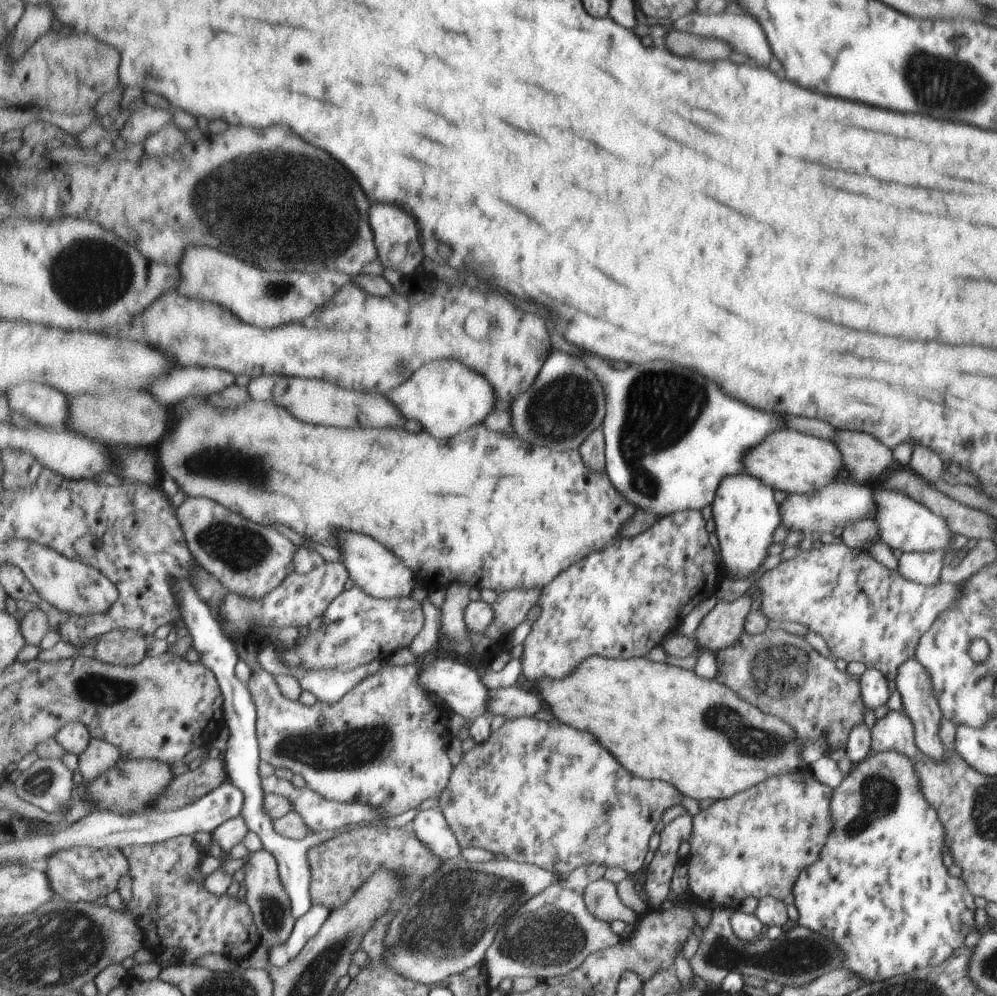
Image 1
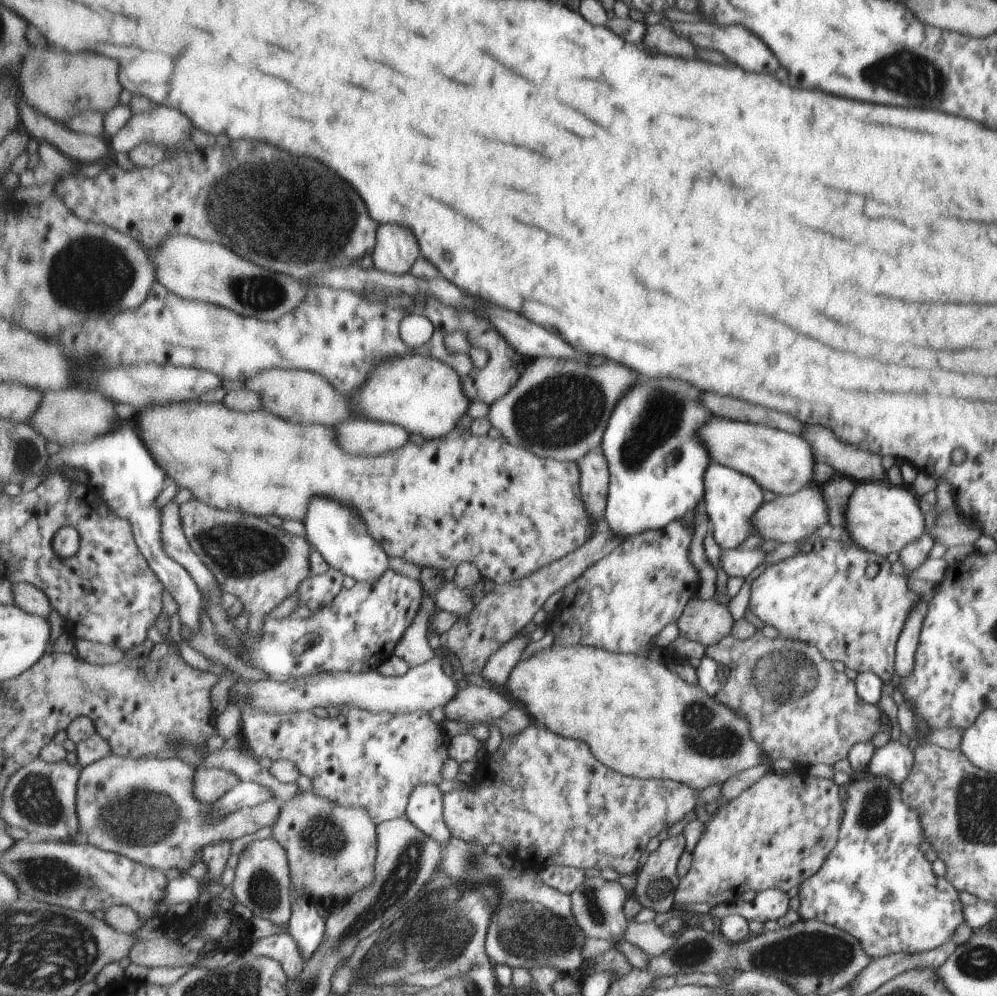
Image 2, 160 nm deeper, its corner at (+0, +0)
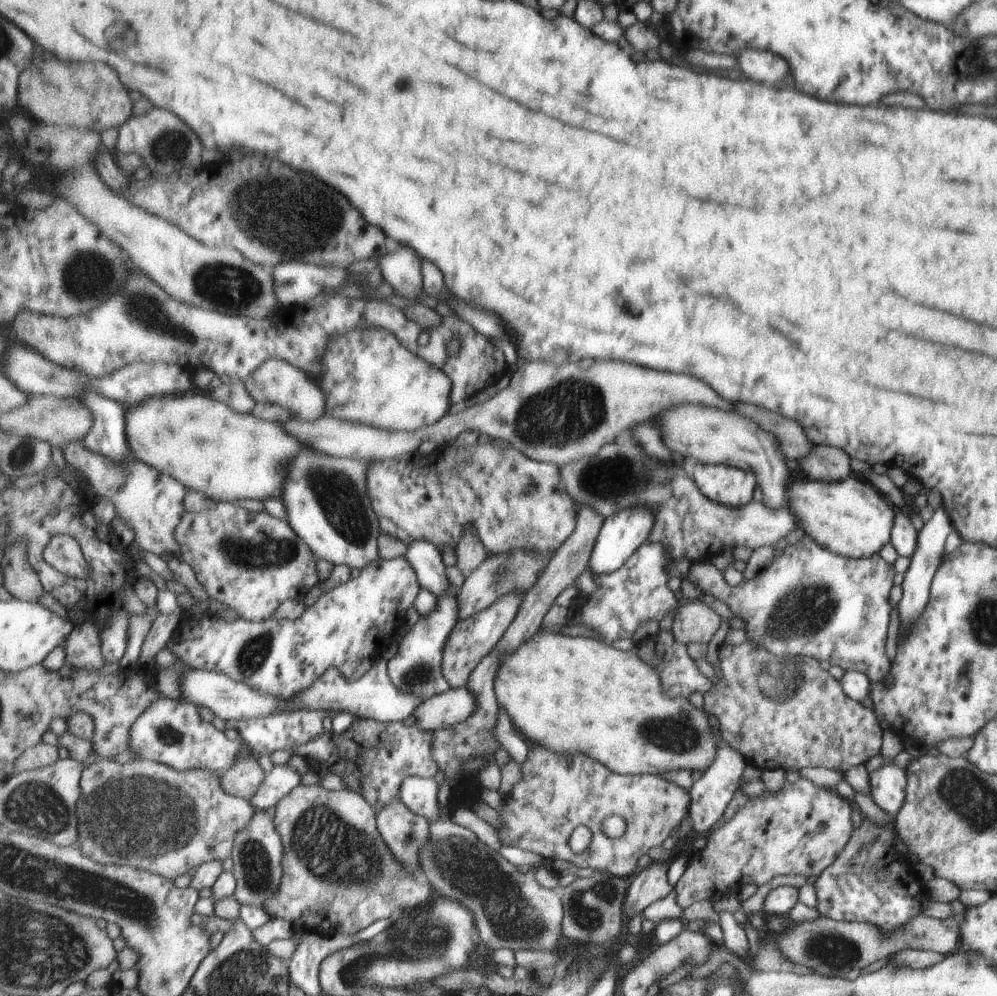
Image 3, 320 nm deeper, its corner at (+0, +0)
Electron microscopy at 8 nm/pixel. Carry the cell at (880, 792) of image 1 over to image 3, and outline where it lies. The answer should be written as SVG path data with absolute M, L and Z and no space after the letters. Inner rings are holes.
M863 816L863 824L851 836L839 858L831 864L823 875L818 878L814 886L816 889L818 904L816 906L820 916L831 918L835 921L869 922L879 926L890 934L894 929L902 928L910 922L914 915L921 912L922 884L918 882L916 874L908 870L906 864L896 860L896 890L894 890L894 848L892 848L892 831L888 826L880 826L868 821Z

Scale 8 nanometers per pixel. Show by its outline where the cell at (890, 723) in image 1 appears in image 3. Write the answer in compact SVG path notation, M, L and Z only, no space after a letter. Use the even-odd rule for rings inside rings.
M883 764L869 774L870 795L888 815L895 817L902 808L907 787L904 769L894 764Z

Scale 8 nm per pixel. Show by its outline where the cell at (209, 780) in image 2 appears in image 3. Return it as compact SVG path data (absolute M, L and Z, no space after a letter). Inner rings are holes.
M250 755L235 763L232 769L222 775L225 791L251 801L267 780L266 770L258 757Z

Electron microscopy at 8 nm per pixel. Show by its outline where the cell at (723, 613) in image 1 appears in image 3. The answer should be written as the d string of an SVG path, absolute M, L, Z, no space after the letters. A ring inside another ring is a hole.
M700 602L682 606L675 615L671 632L680 644L708 644L724 620L711 607Z

